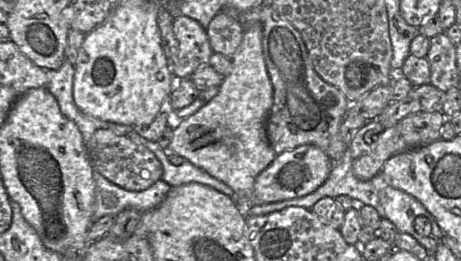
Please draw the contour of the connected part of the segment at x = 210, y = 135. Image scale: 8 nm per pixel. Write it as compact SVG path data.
M255 22L244 29L242 41L231 57L231 71L223 78L218 94L196 113L181 121L173 130L172 139L166 148L227 184L237 196L250 196L256 177L277 155L269 143L266 131L267 118L273 104L273 86L266 68L262 39L261 23Z

